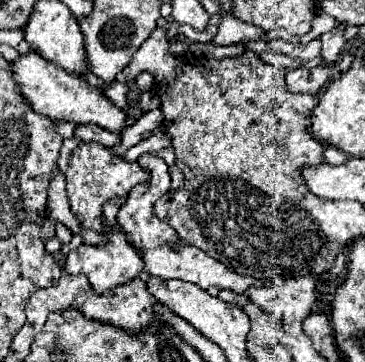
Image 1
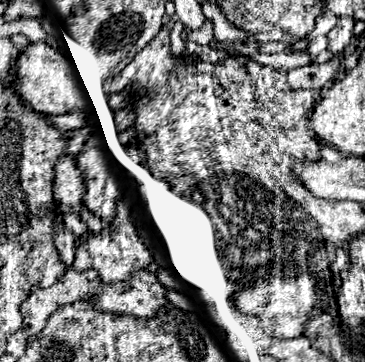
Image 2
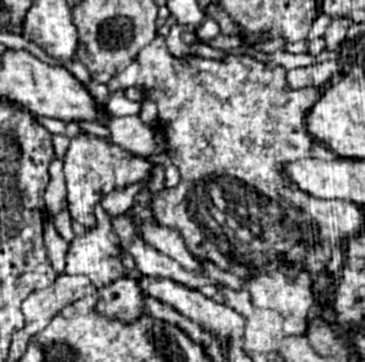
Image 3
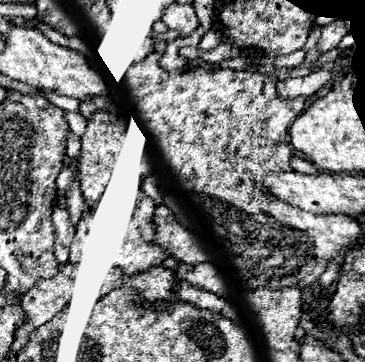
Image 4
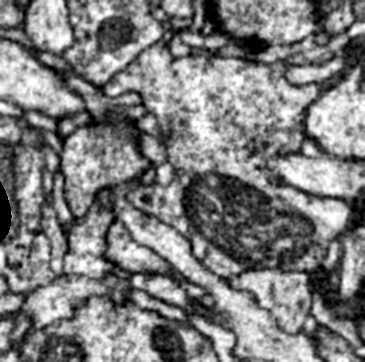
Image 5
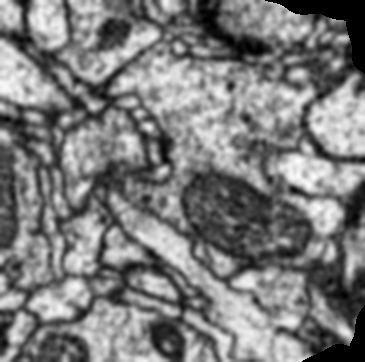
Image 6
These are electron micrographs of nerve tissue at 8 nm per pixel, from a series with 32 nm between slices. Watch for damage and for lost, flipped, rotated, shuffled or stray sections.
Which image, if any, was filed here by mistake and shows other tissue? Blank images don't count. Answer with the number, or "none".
none

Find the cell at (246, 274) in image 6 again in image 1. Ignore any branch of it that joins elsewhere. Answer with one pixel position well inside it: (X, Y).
(292, 299)

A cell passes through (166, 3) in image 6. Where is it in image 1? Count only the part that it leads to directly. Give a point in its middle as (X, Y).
(187, 9)

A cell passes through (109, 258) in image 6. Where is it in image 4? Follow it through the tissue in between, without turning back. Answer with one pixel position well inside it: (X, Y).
(181, 245)

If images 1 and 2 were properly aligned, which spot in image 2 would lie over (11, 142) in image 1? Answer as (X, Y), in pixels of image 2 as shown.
(6, 144)

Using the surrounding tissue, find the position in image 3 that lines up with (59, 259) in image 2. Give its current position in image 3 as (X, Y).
(52, 263)

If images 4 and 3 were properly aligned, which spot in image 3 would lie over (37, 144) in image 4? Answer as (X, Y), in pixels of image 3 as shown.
(21, 164)

